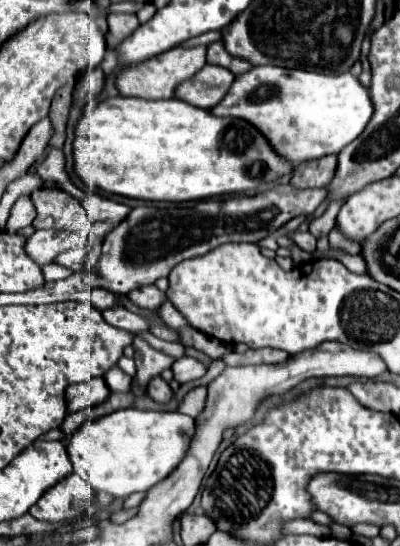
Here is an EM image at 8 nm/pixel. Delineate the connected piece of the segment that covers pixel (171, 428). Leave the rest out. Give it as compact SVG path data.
M127 408L117 410L109 416L89 420L85 422L71 438L67 444L67 454L73 464L75 472L85 472L87 482L97 492L107 492L115 498L127 498L133 492L145 492L157 482L161 482L165 476L169 476L181 458L185 456L189 448L189 440L195 432L195 420L191 416L185 416L181 412L155 412L155 410L137 410L137 408Z

